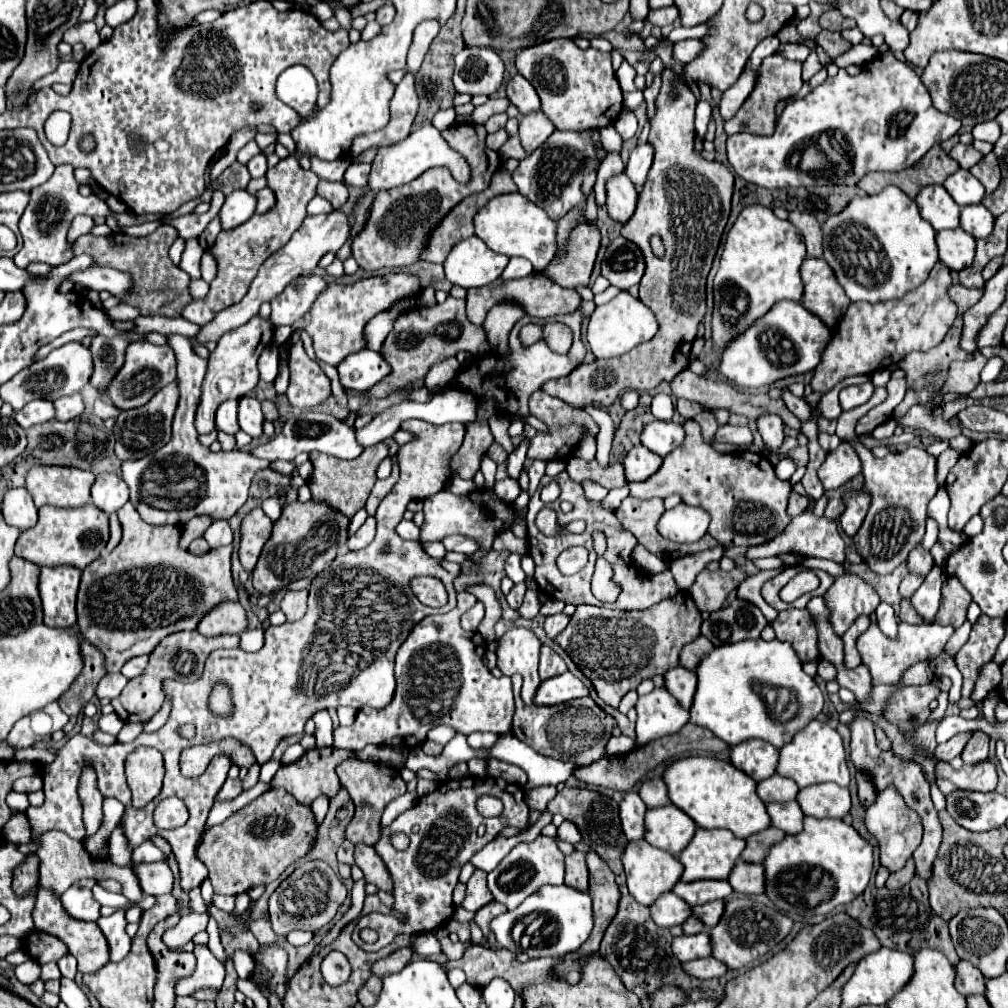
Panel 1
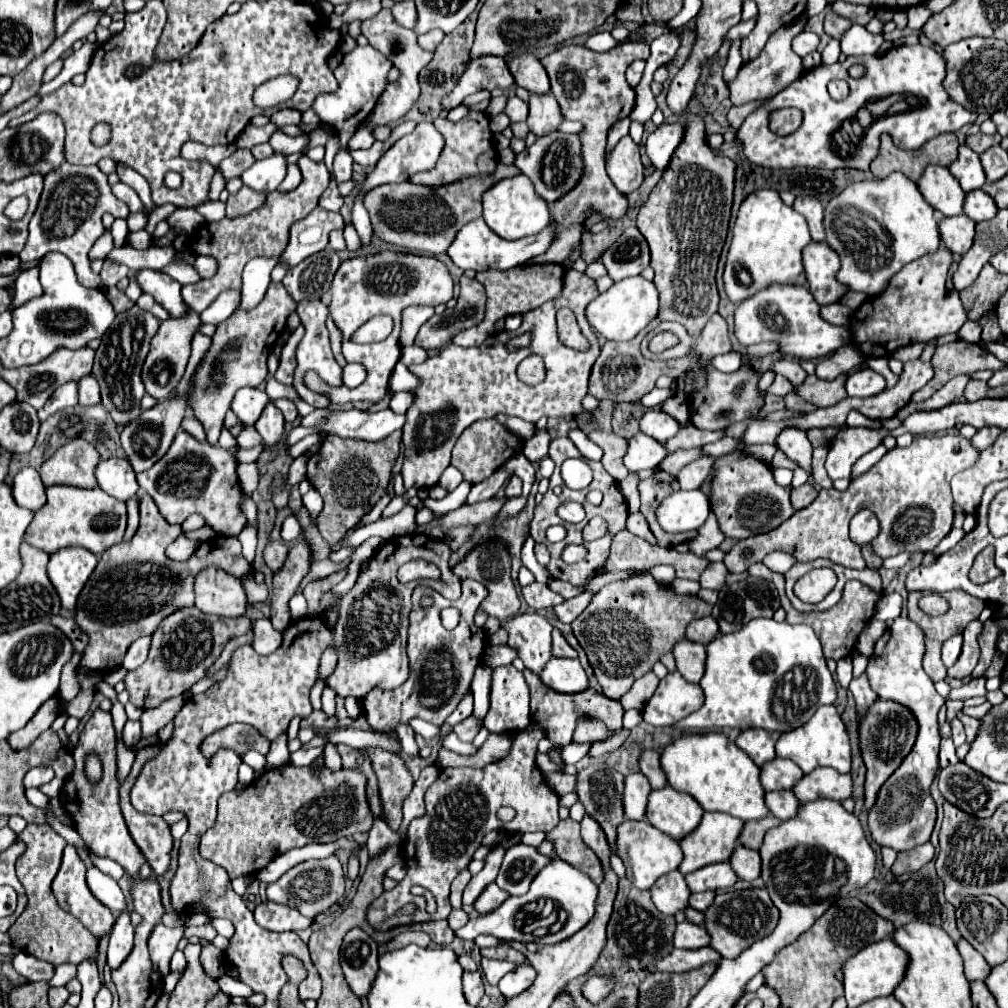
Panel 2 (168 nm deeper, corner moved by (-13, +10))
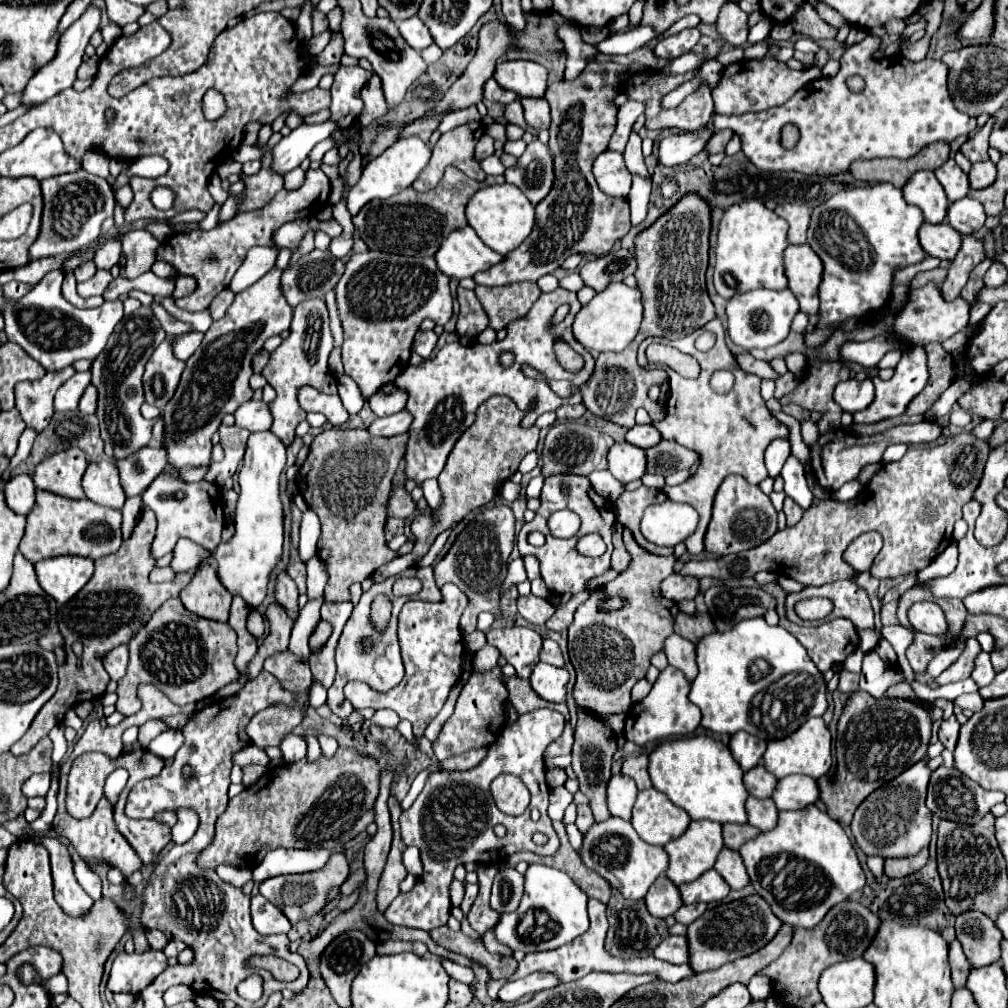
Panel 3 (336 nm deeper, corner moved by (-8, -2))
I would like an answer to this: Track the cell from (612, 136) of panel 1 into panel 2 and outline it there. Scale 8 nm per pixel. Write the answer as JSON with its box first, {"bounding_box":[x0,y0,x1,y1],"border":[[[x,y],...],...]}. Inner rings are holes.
{"bounding_box":[606,136,644,194],"border":[[[624,136],[606,158],[606,172],[622,194],[632,194],[644,182],[642,168],[638,146],[630,136]]]}

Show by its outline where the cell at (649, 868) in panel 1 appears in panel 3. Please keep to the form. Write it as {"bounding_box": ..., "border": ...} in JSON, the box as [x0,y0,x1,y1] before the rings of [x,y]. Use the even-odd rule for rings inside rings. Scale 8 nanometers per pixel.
{"bounding_box":[581,818,669,900],"border":[[[609,818],[605,822],[593,824],[591,830],[583,836],[583,848],[581,848],[581,860],[587,868],[595,870],[599,876],[603,876],[613,888],[617,888],[625,898],[629,900],[641,900],[649,886],[665,874],[669,866],[667,852],[661,846],[651,846],[645,840],[639,838],[631,822],[625,822],[621,818]]]}

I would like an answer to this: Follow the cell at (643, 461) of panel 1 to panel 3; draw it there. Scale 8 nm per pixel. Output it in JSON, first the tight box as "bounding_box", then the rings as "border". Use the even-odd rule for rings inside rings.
{"bounding_box":[609,442,647,484],"border":[[[621,442],[621,444],[615,444],[611,450],[609,450],[609,472],[621,482],[621,484],[627,484],[627,482],[633,482],[633,480],[639,480],[645,470],[647,470],[647,456],[645,456],[645,450],[629,444],[629,442]]]}

